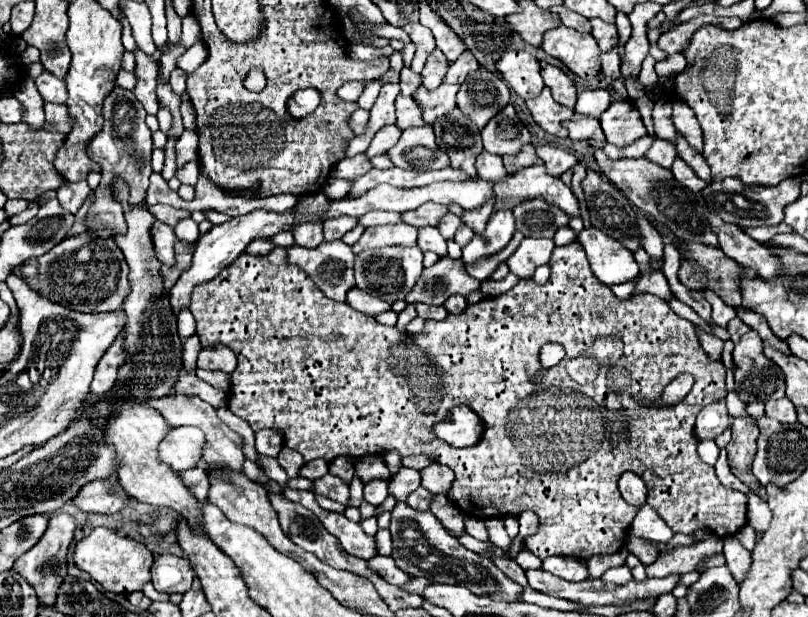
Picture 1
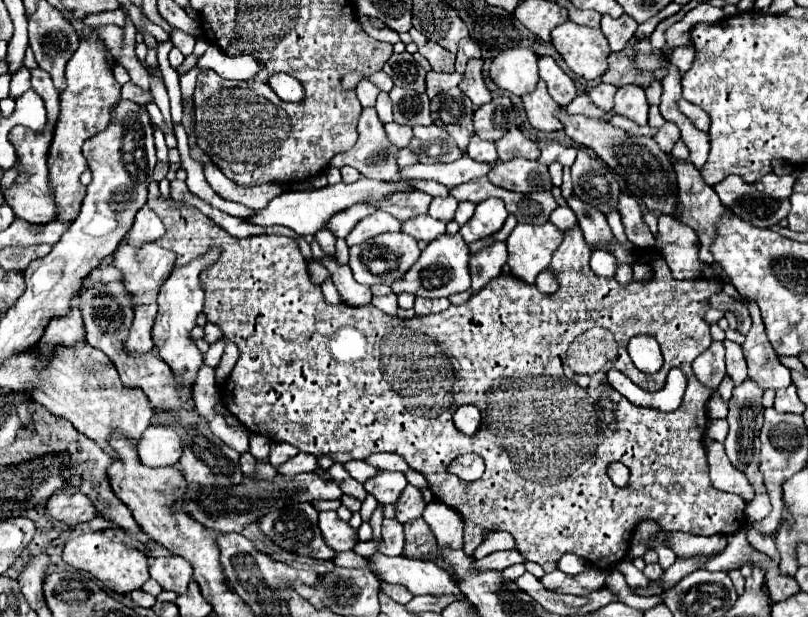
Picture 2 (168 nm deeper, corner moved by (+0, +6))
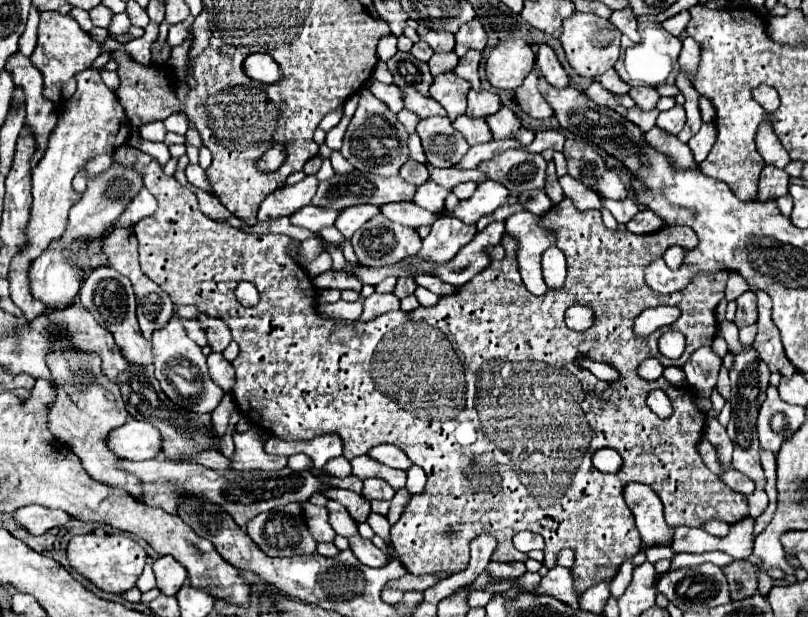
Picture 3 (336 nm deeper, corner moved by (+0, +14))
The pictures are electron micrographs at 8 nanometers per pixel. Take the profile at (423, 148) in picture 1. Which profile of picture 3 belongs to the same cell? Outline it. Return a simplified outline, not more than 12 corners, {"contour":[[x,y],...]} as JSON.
{"contour":[[449,118],[421,120],[427,160],[453,168],[469,150]]}

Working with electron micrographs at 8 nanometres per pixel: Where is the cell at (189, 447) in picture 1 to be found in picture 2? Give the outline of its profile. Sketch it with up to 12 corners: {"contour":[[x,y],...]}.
{"contour":[[149,426],[137,444],[147,466],[173,466],[183,450],[173,426]]}

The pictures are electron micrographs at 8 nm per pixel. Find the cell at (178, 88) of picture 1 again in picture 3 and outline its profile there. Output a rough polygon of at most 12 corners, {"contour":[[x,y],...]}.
{"contour":[[193,16],[169,28],[171,46],[181,44],[189,36]]}

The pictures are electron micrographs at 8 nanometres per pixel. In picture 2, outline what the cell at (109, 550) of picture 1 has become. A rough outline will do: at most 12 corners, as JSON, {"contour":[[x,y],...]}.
{"contour":[[105,532],[65,544],[63,560],[127,594],[149,580],[147,556]]}

